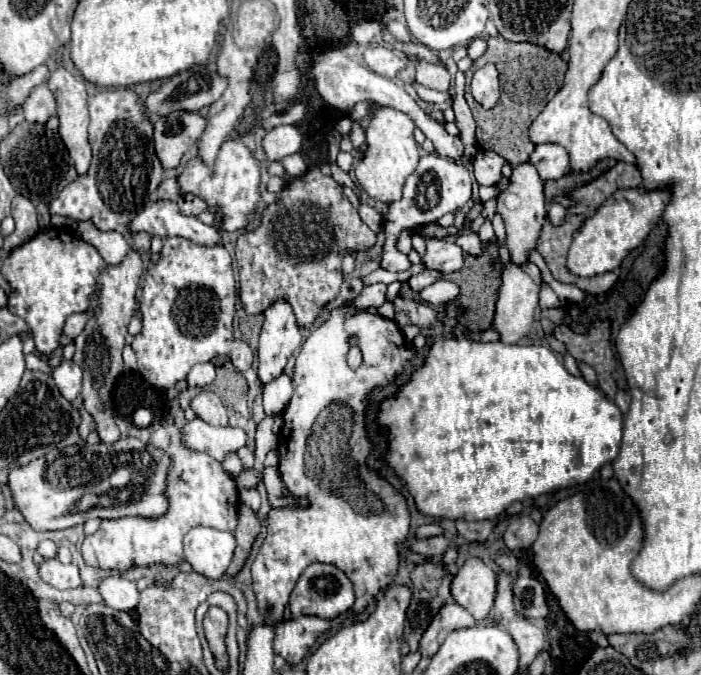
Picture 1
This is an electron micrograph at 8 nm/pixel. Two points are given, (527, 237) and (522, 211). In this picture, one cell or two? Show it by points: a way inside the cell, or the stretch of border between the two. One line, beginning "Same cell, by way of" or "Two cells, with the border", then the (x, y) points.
Same cell, by way of (530, 224)

